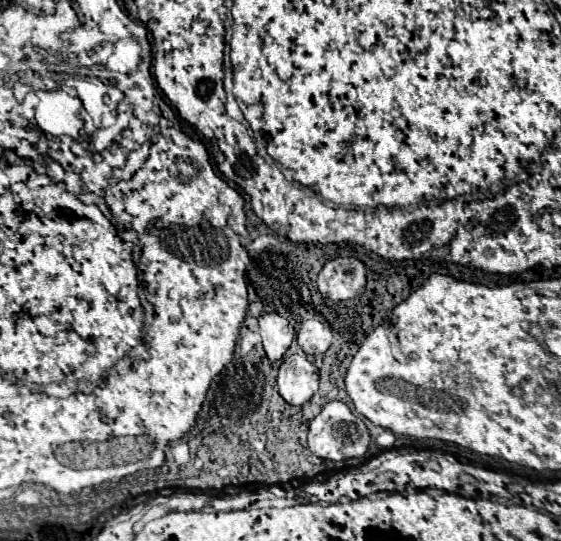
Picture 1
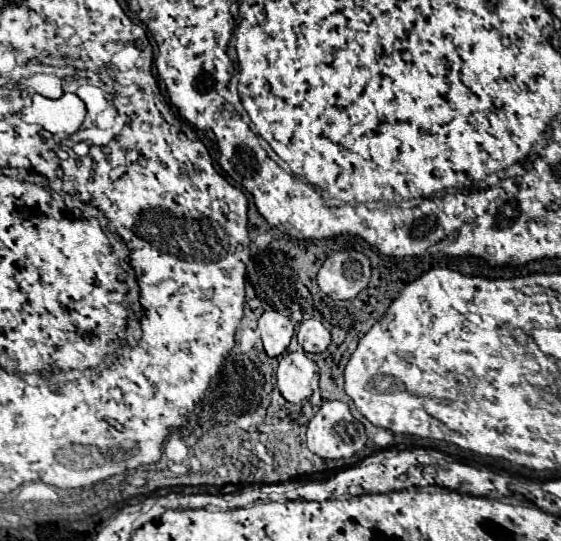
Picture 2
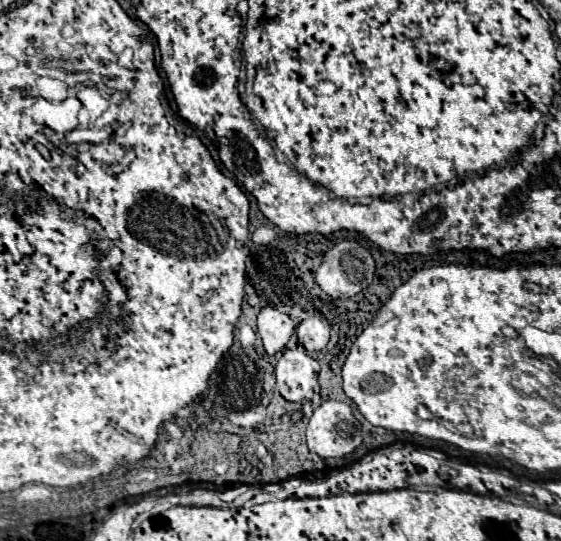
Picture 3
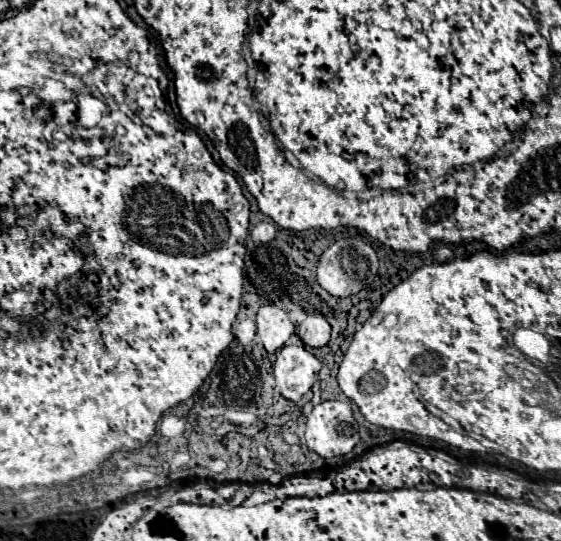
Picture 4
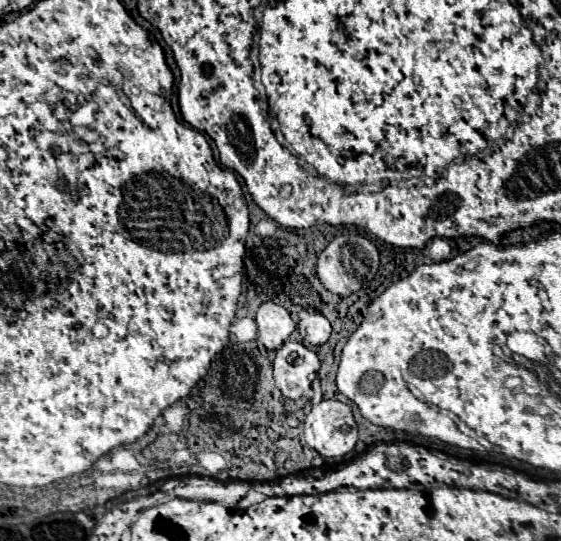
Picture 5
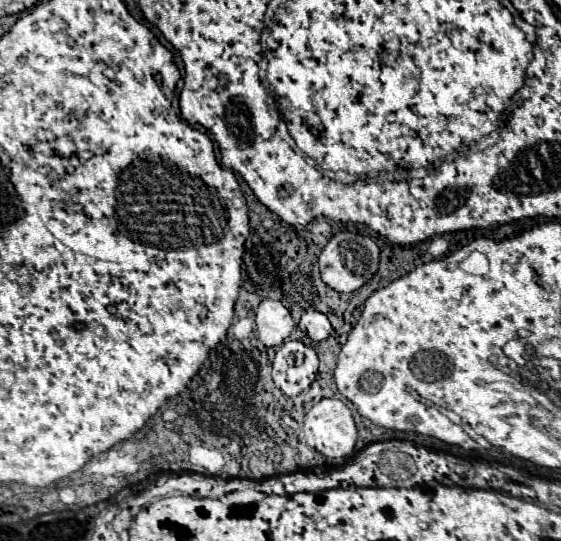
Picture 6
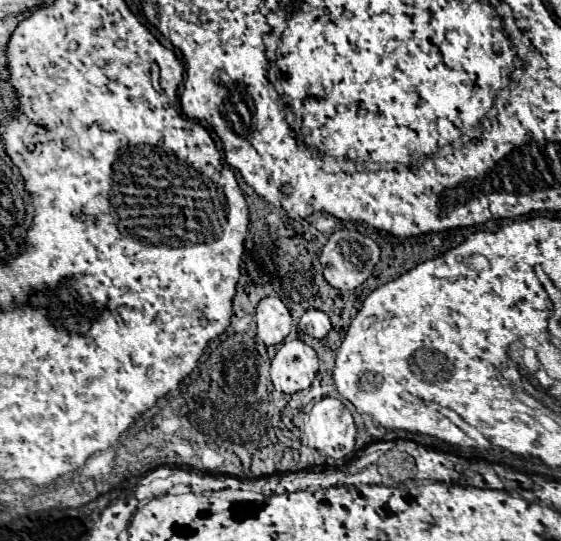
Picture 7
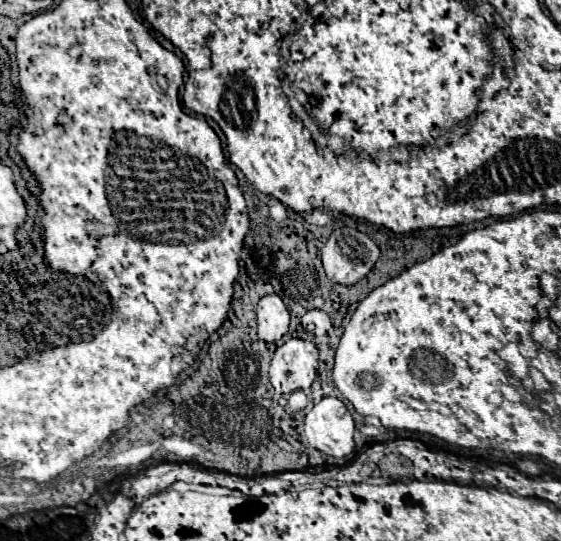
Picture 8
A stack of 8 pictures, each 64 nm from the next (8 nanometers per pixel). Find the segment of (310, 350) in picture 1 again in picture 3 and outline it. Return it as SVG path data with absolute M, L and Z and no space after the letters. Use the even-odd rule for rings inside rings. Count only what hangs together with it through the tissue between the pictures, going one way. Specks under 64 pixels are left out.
M316 314L302 320L296 328L296 334L306 350L322 350L330 340L330 324L320 314Z

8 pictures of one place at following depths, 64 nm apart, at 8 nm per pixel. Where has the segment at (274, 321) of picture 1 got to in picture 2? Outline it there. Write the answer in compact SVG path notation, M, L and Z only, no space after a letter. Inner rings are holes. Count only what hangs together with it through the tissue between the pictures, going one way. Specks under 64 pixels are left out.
M266 310L258 320L258 332L264 342L268 356L280 356L294 336L294 326L290 318L282 316L276 310Z

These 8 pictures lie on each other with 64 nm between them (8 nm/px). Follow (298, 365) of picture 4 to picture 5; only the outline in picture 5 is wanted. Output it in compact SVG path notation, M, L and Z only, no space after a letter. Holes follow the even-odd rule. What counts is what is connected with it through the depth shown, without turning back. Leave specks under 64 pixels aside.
M284 342L274 358L274 382L286 398L300 398L310 390L320 368L318 356L300 342Z

